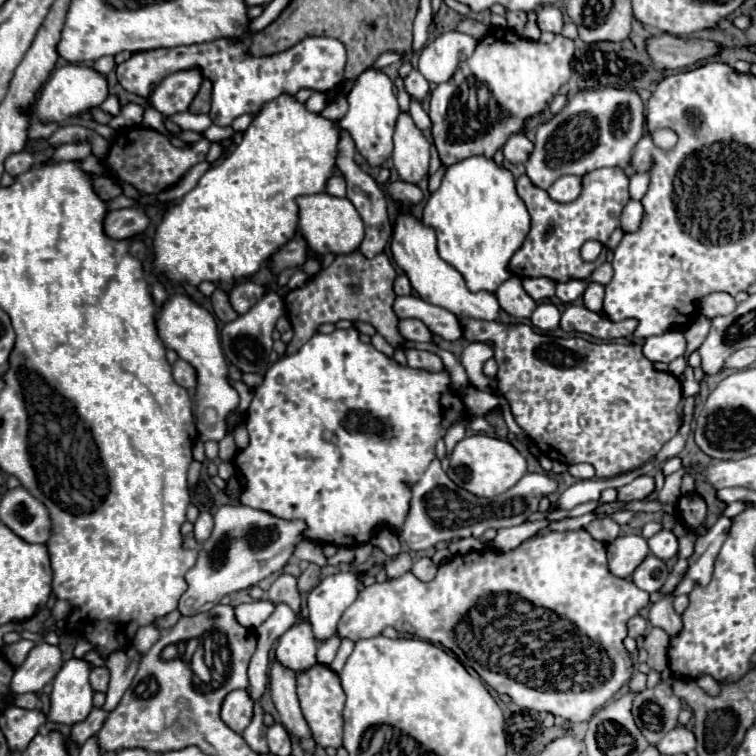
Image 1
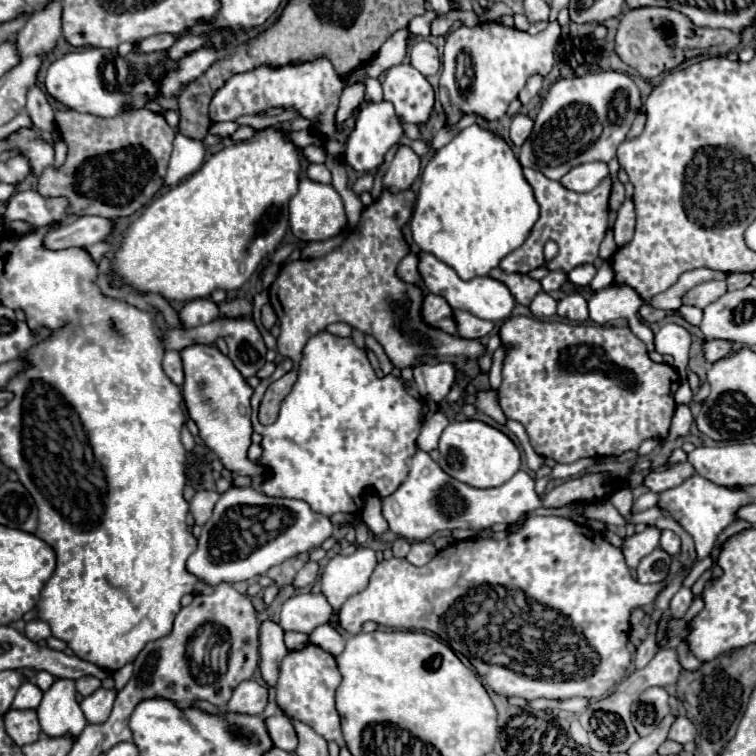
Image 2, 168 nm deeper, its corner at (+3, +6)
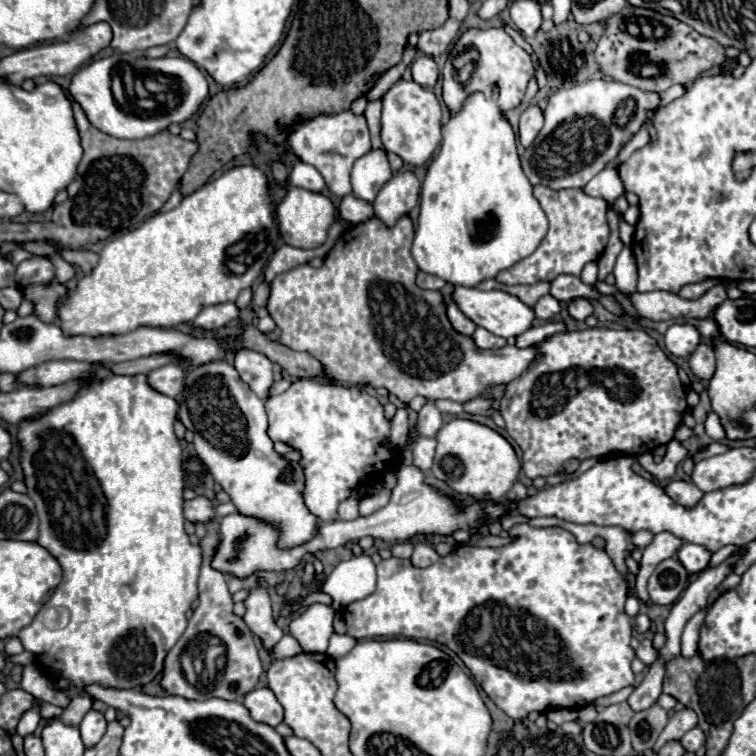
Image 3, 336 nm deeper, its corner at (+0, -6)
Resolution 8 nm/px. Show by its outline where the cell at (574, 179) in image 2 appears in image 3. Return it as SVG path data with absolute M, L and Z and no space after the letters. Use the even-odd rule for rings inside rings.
M606 166L602 172L598 172L582 190L588 196L600 196L606 202L614 202L620 194L624 194L618 170L612 166Z

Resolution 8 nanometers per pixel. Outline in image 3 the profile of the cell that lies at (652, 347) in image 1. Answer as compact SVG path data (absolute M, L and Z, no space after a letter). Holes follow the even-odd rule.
M674 324L668 328L664 336L664 344L672 356L686 358L700 344L700 334L692 324Z

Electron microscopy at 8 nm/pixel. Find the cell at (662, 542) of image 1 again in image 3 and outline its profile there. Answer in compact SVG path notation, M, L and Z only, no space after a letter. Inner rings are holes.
M684 542L678 550L678 556L680 564L692 574L692 572L702 572L706 566L708 566L708 560L710 560L710 552L706 552L706 548L698 546L698 544L690 544L690 542Z

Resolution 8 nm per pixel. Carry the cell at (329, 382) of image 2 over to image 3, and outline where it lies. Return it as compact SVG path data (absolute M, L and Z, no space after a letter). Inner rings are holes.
M300 378L278 396L266 400L268 436L272 442L284 442L302 454L300 466L304 470L304 504L320 520L338 520L338 504L350 498L350 492L366 480L382 480L388 472L398 470L400 452L390 442L390 420L376 396L370 396L360 386L344 386L334 382L316 384L316 378Z

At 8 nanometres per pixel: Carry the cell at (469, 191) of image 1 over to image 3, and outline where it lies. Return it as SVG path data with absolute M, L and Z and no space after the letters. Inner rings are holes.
M480 92L468 96L464 108L450 116L448 124L442 126L442 134L440 154L428 166L422 182L420 218L412 256L422 272L434 274L454 286L476 286L530 256L546 236L548 220L532 194L532 184L520 168L514 132L510 124L502 120L494 98L486 98Z

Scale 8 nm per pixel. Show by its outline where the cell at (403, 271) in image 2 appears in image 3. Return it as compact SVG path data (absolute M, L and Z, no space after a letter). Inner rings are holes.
M418 272L418 276L416 276L416 286L422 290L440 290L444 284L446 282L442 278L426 274L426 272Z

